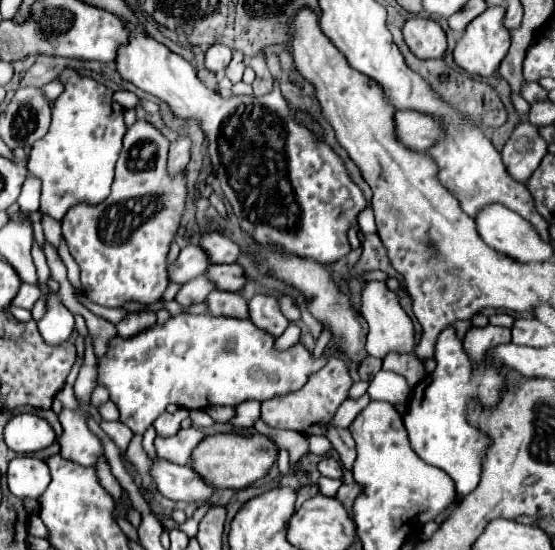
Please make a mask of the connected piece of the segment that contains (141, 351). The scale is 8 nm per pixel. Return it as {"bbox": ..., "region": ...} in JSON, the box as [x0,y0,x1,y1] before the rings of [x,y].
{"bbox":[97,314,327,434],"region":[[[177,314],[169,318],[165,326],[155,324],[153,328],[133,336],[131,340],[123,340],[119,336],[113,338],[109,344],[109,354],[99,360],[97,382],[107,386],[107,390],[111,392],[111,400],[119,408],[121,422],[129,426],[133,434],[143,434],[153,424],[153,420],[165,412],[169,404],[177,404],[187,410],[201,410],[213,404],[237,406],[245,400],[263,402],[299,390],[301,386],[305,386],[311,374],[327,364],[327,356],[315,360],[303,344],[295,344],[293,348],[279,352],[273,350],[273,342],[273,336],[263,334],[263,330],[257,330],[249,320],[211,314]]]}

